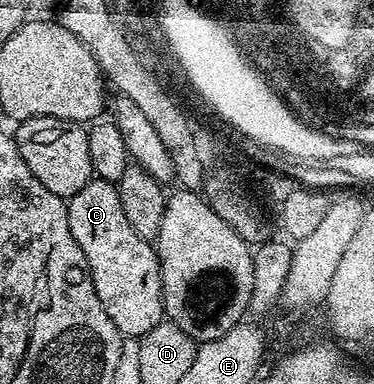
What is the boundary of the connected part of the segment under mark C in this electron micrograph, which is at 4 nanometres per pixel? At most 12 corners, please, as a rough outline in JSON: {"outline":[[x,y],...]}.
{"outline":[[109,180],[69,197],[68,226],[126,338],[164,319],[162,267]]}

